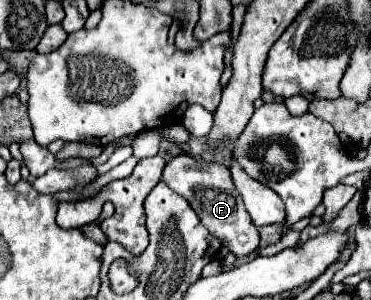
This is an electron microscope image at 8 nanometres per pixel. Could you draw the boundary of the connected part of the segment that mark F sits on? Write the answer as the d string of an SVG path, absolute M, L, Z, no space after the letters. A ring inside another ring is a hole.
M180 154L166 164L162 180L176 194L188 200L188 204L198 214L202 226L206 226L210 234L214 234L222 242L222 246L226 246L232 254L248 256L258 248L260 244L258 228L250 222L250 214L246 214L246 208L242 206L242 196L234 188L230 170L226 166L216 164L216 162L200 164L190 154Z

